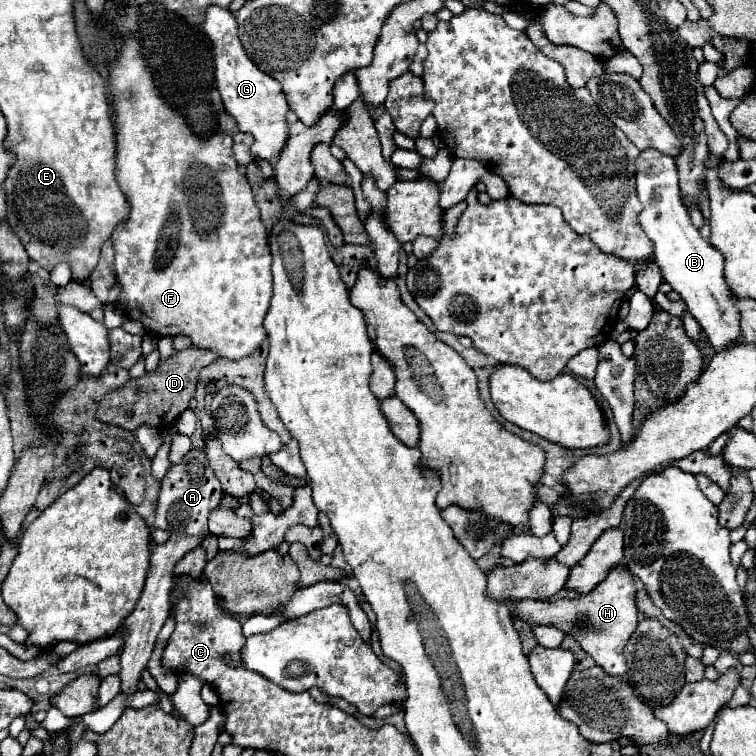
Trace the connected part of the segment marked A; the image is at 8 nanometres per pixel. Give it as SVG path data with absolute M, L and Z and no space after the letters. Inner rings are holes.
M191 449L181 465L173 465L165 479L161 481L161 491L159 491L159 501L157 501L157 511L155 511L155 529L165 529L169 531L169 541L165 541L159 547L153 547L151 553L151 567L147 571L147 581L145 589L141 593L141 599L135 605L135 611L123 621L123 629L117 633L123 637L125 647L121 651L121 693L133 695L137 691L139 675L143 669L147 669L147 661L153 653L155 639L169 615L169 593L173 589L173 565L189 551L197 549L201 541L209 535L207 529L207 515L211 509L215 509L221 503L223 489L219 479L209 467L209 461L201 451Z

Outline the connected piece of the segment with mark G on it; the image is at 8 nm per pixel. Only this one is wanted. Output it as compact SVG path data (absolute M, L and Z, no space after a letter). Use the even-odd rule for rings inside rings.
M209 7L205 13L203 21L203 31L213 43L215 49L215 81L217 89L223 97L225 109L235 117L239 131L245 131L253 135L255 143L251 147L253 159L265 159L265 161L275 161L279 153L285 149L287 139L289 139L289 127L287 127L287 111L289 103L285 103L285 93L281 85L257 69L257 65L247 57L239 35L237 35L237 21L231 15L229 9L221 7Z

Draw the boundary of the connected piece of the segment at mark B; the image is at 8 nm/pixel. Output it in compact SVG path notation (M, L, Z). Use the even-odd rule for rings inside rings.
M657 149L641 151L637 159L637 195L643 203L643 213L639 223L655 247L655 263L659 265L663 279L683 297L689 313L697 319L705 331L715 353L729 349L741 341L739 329L739 309L733 301L733 291L729 289L723 265L725 255L713 245L703 241L699 229L691 223L689 213L679 197L679 171L675 159L659 153Z

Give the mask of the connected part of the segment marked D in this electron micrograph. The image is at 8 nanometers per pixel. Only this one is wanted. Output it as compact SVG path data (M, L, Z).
M193 345L183 351L173 351L173 355L169 359L161 361L153 371L149 371L137 379L129 379L123 387L107 393L99 401L95 417L101 423L117 425L117 427L133 431L133 433L141 425L157 427L159 431L167 431L167 427L171 427L177 421L177 417L189 407L189 401L195 395L199 371L205 365L213 363L215 359L217 359L217 355L209 353L209 349L193 349Z

